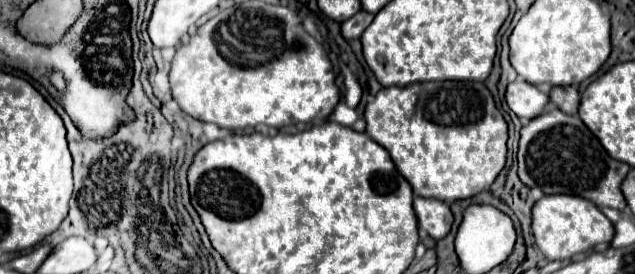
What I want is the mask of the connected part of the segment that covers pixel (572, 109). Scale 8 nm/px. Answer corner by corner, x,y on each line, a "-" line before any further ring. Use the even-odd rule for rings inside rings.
556,86
550,90
550,100
556,108
560,108
566,114
578,114
580,106
580,94
574,86

